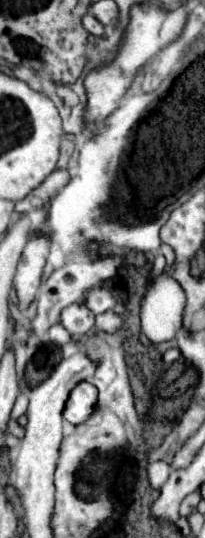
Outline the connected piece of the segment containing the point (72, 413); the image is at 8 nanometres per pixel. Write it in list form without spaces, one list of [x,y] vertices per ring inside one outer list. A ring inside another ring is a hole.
[[[80,382],[72,392],[64,408],[64,418],[70,424],[82,424],[96,412],[98,390],[90,382]]]

